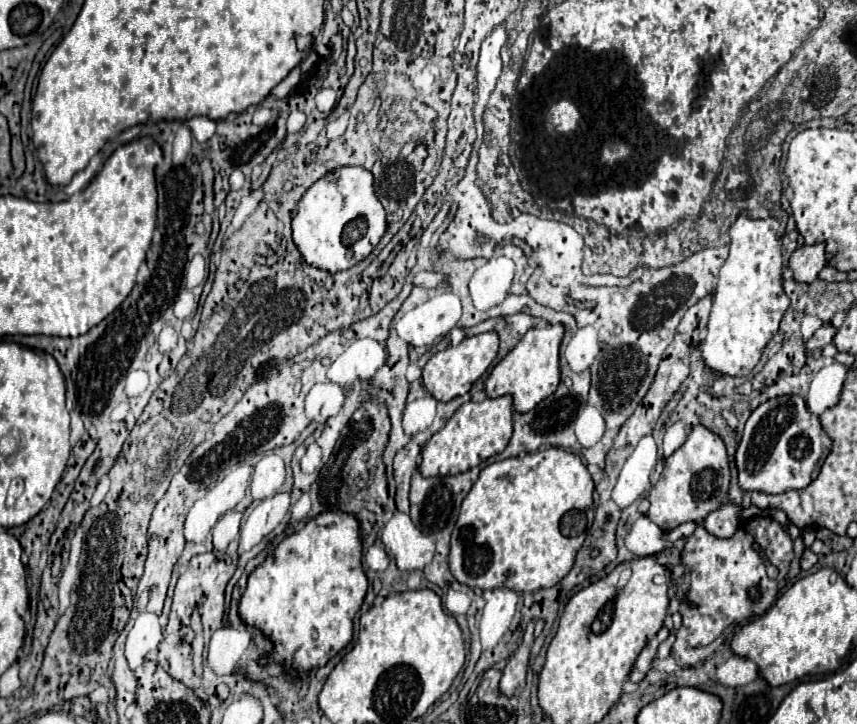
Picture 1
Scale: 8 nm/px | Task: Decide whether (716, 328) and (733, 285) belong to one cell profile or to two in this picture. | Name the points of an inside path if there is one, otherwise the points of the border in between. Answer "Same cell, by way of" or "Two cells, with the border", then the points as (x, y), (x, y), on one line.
Same cell, by way of (722, 307)

